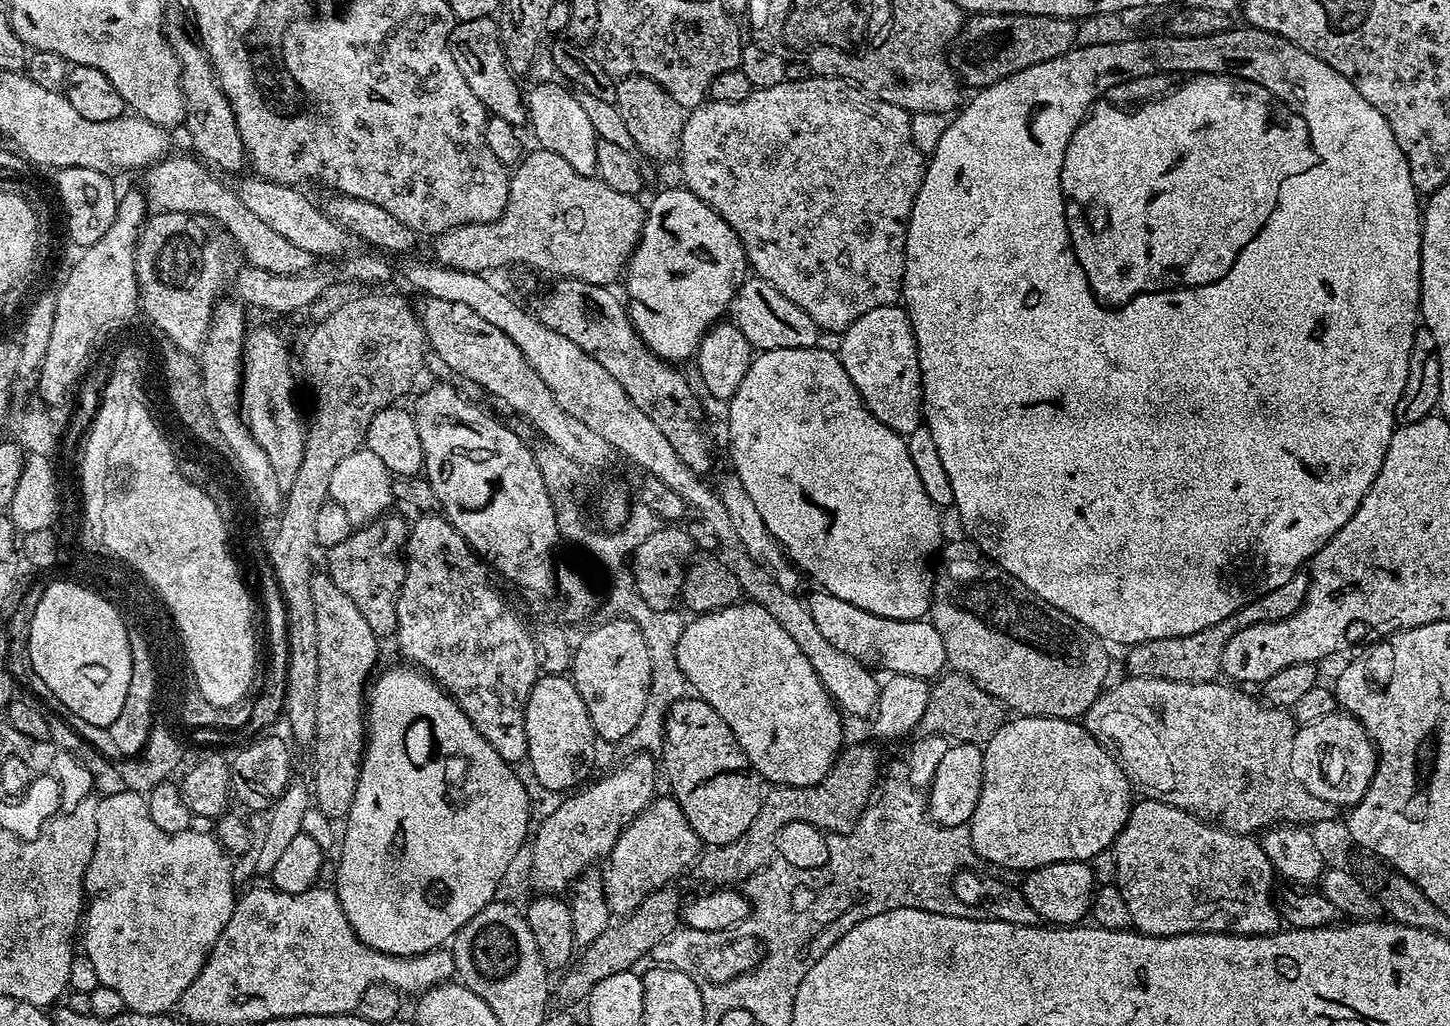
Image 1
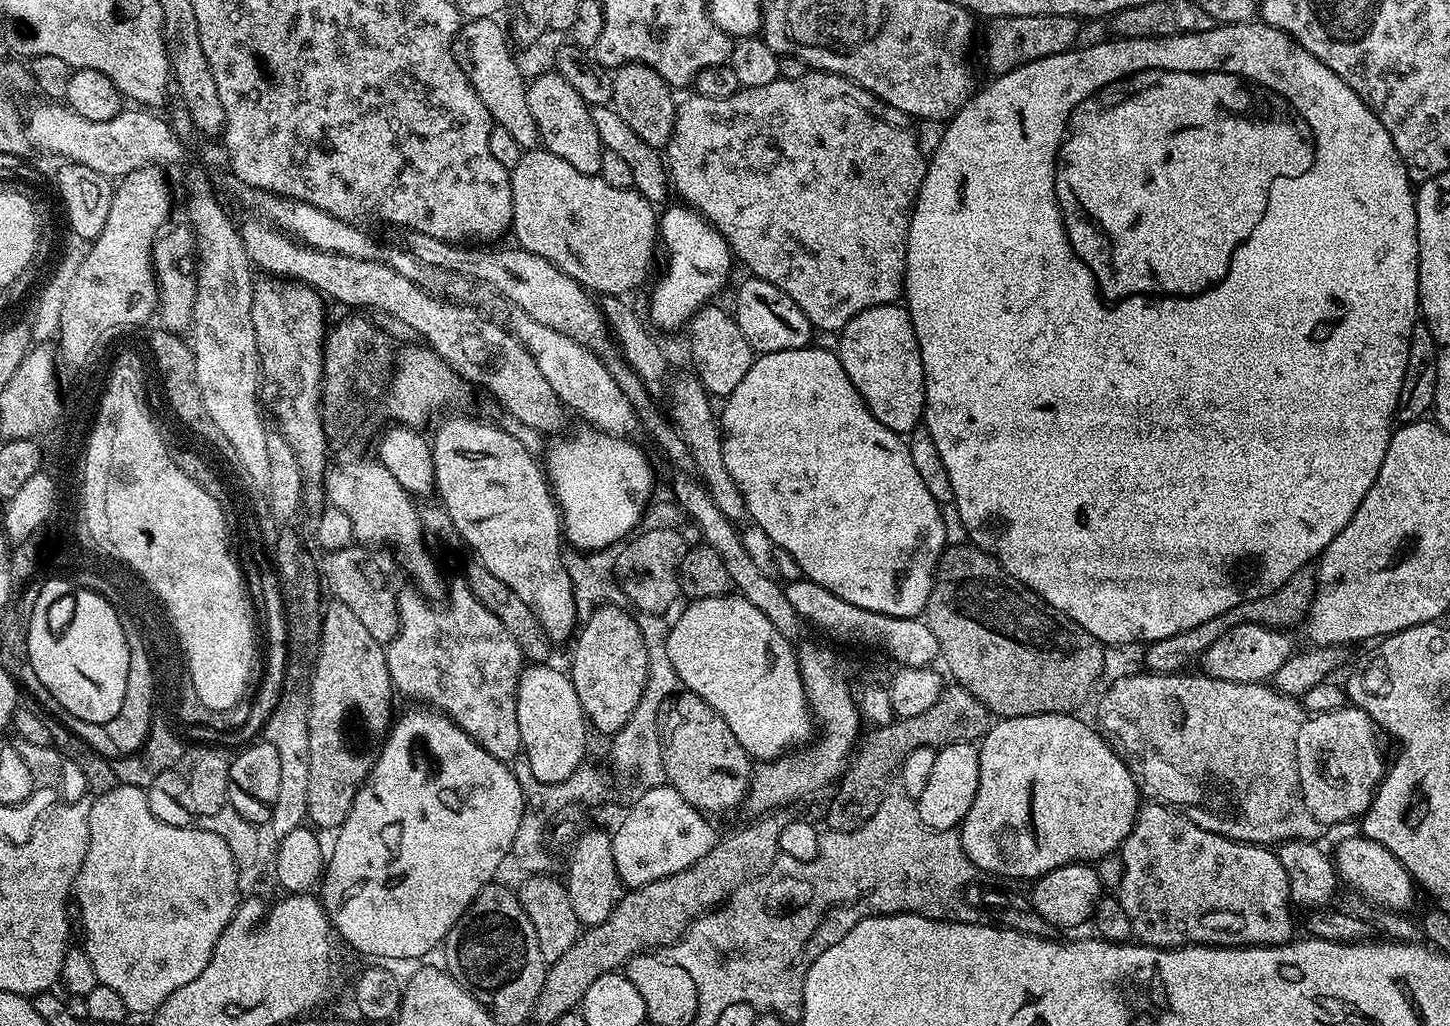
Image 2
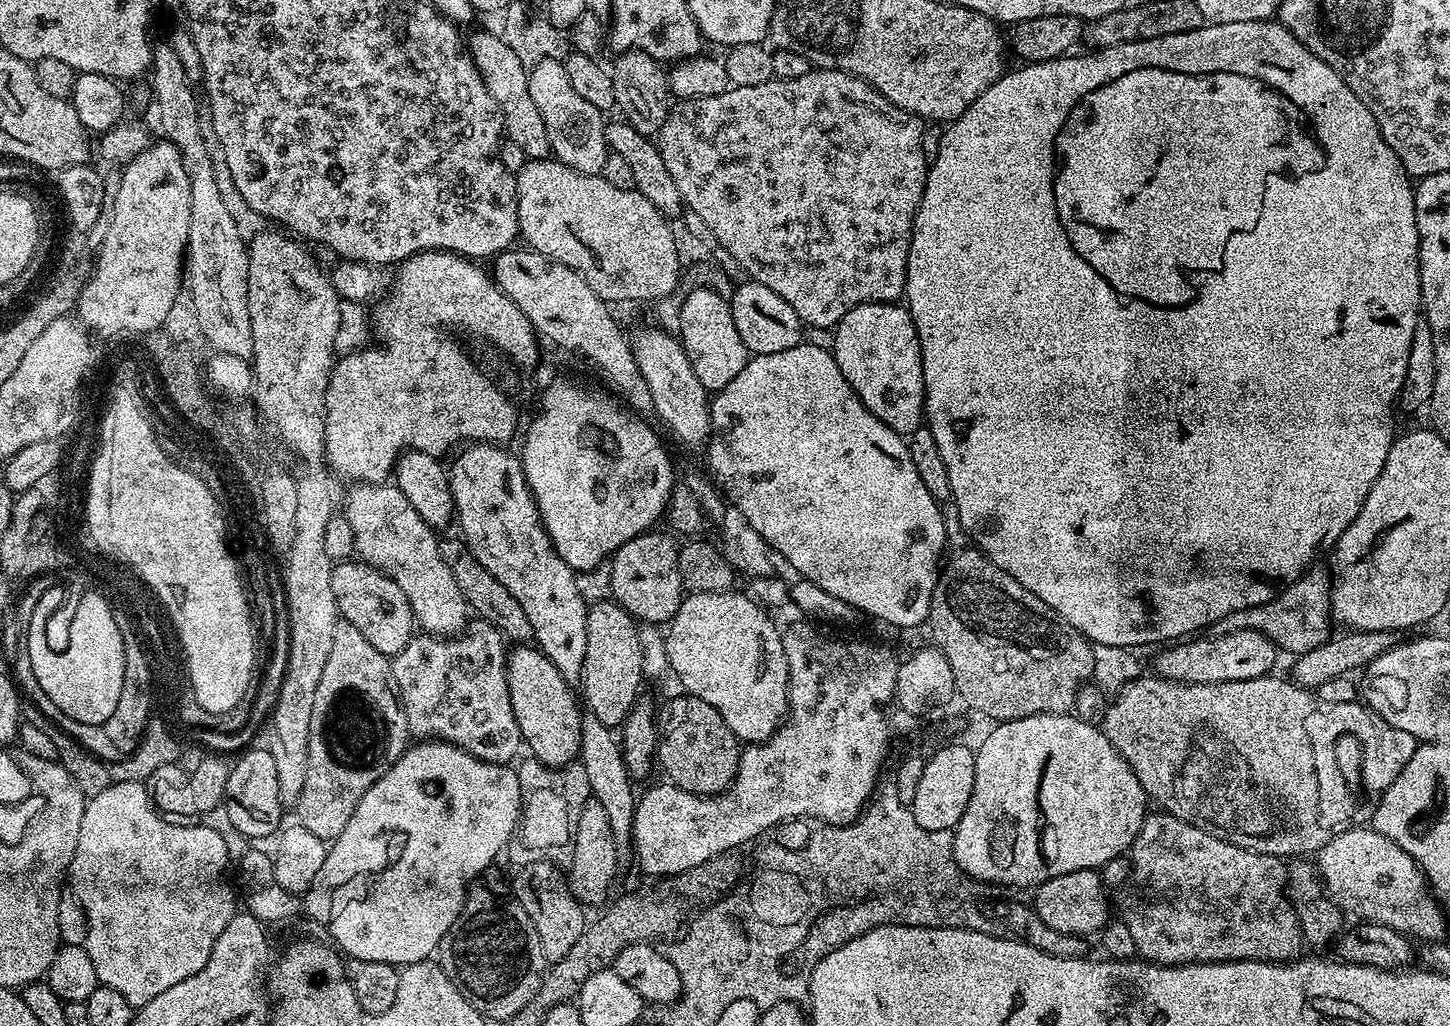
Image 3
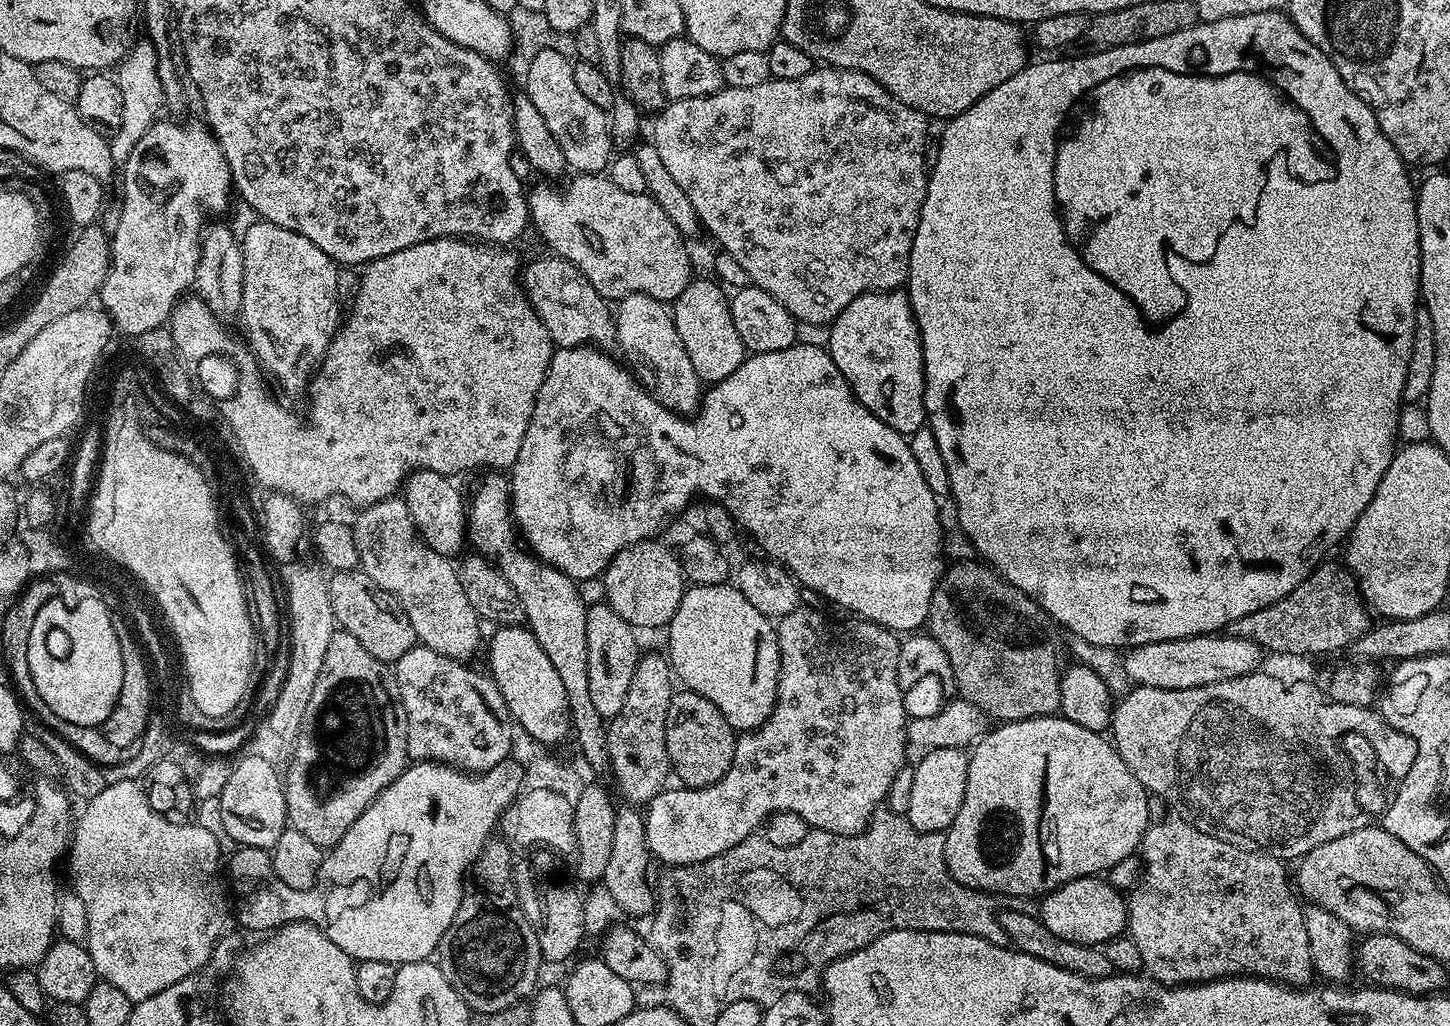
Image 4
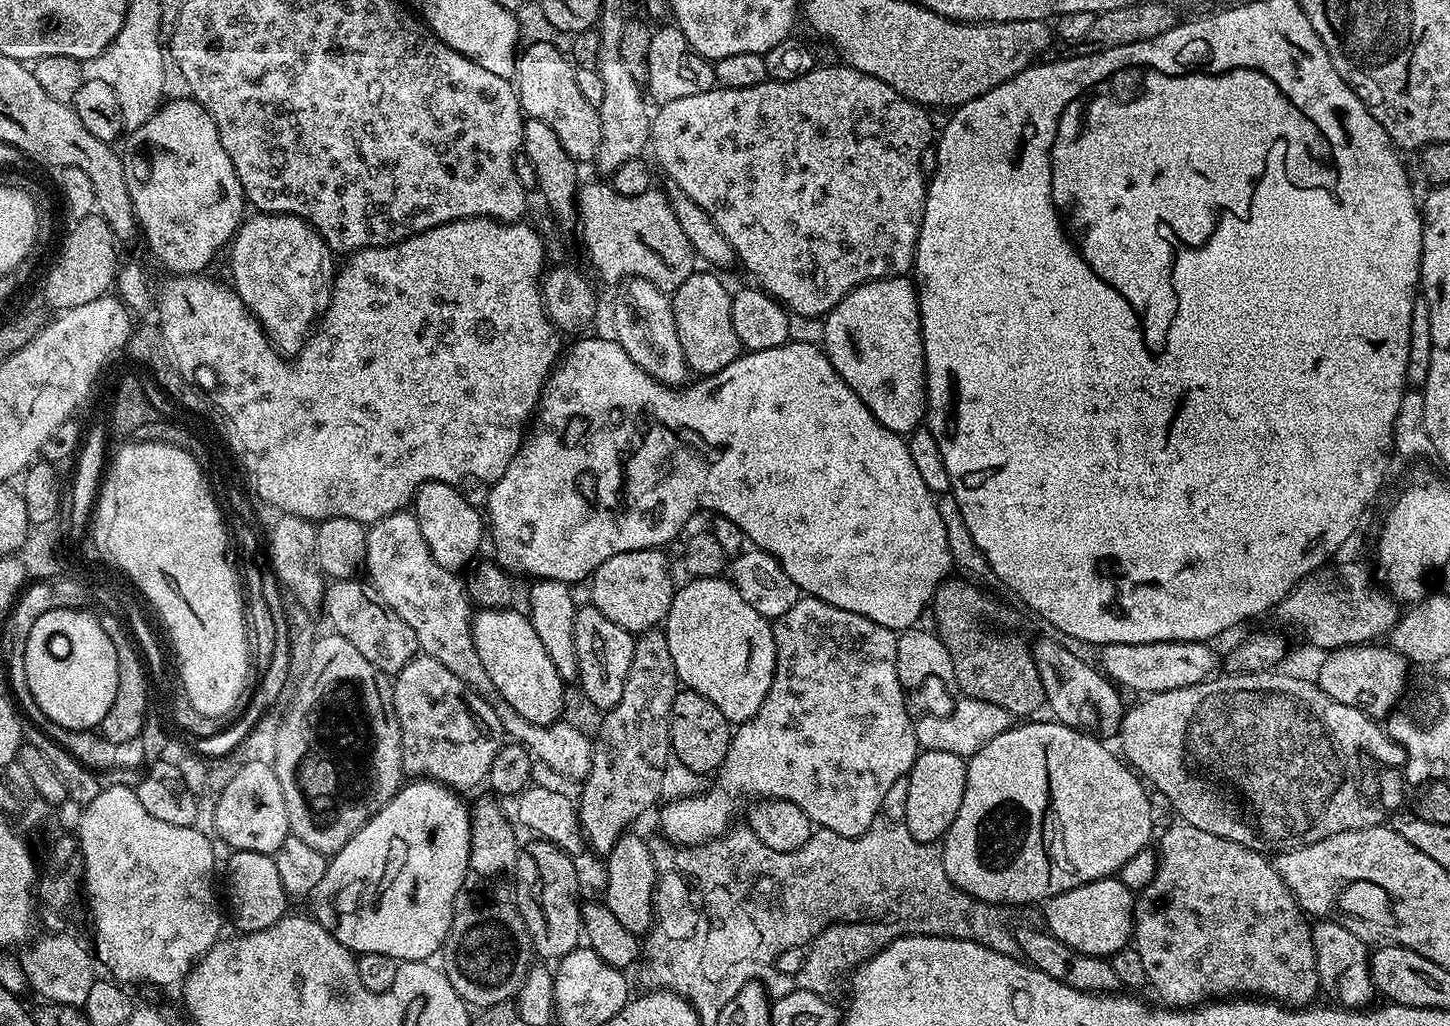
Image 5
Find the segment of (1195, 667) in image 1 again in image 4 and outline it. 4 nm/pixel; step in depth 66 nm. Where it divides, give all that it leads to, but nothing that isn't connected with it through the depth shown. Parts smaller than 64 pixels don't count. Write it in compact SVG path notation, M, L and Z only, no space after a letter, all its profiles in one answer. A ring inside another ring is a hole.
M1320 563L1305 580L1294 586L1294 590L1290 590L1290 594L1286 594L1286 598L1262 610L1254 610L1254 614L1246 614L1246 618L1238 618L1238 622L1230 625L1231 635L1253 640L1261 649L1285 652L1288 656L1324 656L1327 652L1340 652L1343 648L1345 651L1363 632L1368 631L1370 612L1360 594L1360 585L1351 571L1343 563L1328 563Z

